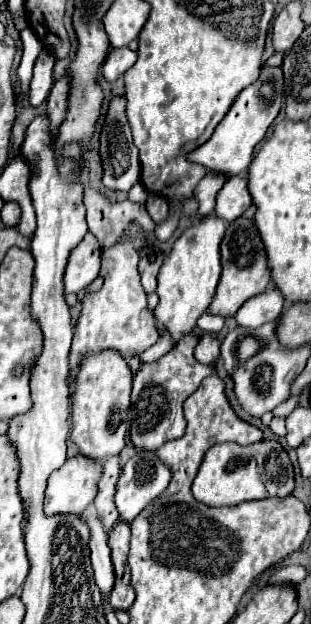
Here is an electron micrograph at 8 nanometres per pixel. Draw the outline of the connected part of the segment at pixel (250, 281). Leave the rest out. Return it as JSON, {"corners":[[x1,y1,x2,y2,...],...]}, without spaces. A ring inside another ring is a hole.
{"corners":[[238,217,236,221,228,225,222,245,220,245,220,255,222,255,222,275,220,275,212,305,208,307,208,313,222,315,222,317,234,317,236,311,250,297,260,295,270,285,270,269,266,263,266,251,264,251,264,245,258,237,258,229,252,219]]}

